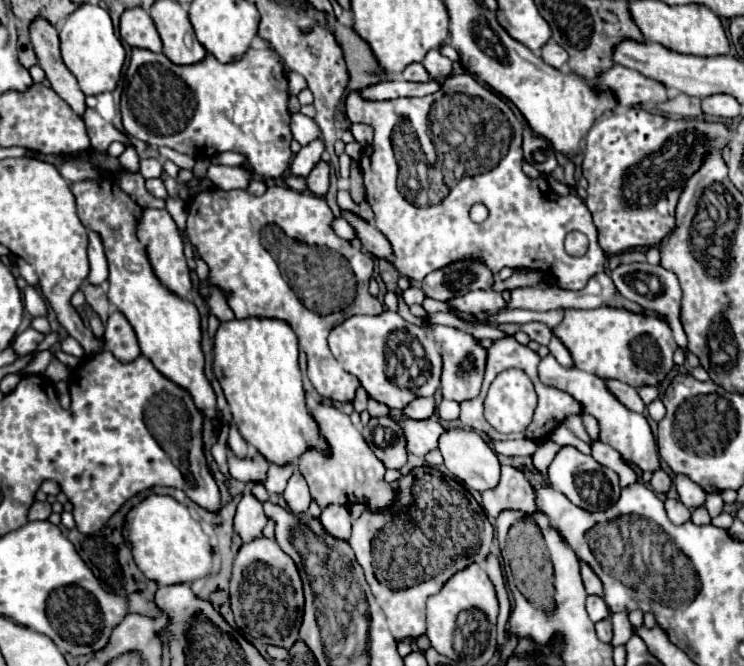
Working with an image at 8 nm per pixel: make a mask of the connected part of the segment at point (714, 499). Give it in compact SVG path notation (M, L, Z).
M708 494L706 496L706 510L710 512L710 516L714 518L714 516L718 516L720 512L722 512L722 506L724 506L724 500L722 500L722 496L720 494Z

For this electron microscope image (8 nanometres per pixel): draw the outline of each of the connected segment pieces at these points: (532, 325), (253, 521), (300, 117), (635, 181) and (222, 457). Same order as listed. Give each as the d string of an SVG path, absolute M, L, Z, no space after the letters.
M528 322L528 324L522 324L520 326L522 332L526 332L530 336L530 340L538 342L538 344L548 344L550 338L552 338L552 330L542 324L542 322Z
M244 494L236 508L234 532L246 544L246 542L262 538L264 526L266 526L266 514L262 510L262 504L252 494Z
M292 114L292 124L290 124L290 128L292 128L292 136L294 136L294 140L298 140L302 146L306 146L310 140L314 140L314 138L320 138L320 128L316 126L316 122L312 120L312 118L308 118L308 116L304 116L304 114Z
M640 108L622 110L592 126L586 136L582 174L588 180L586 206L594 216L600 248L606 254L620 254L636 246L658 246L662 238L674 230L674 208L682 192L682 184L698 170L706 152L722 152L726 144L728 128L724 124L706 120L668 120Z
M227 423L222 424L218 441L216 442L216 444L214 444L214 446L212 446L211 449L211 454L213 456L213 459L218 464L219 470L222 472L222 474L224 474L224 478L226 478L226 482L228 482L228 480L232 480L232 476L230 476L230 472L228 470L228 465L227 465L228 433L229 433L228 424Z

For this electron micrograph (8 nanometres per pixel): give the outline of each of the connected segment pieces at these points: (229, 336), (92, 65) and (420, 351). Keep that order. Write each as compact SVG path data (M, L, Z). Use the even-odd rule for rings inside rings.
M246 318L222 322L214 336L214 374L220 380L224 396L230 404L232 418L240 428L242 438L254 446L266 462L286 466L296 462L306 450L314 448L324 456L330 456L330 446L320 434L316 420L306 408L306 392L302 386L302 372L298 366L298 340L294 330L282 320L270 318Z
M82 4L76 12L72 12L60 26L60 50L64 64L78 78L80 90L84 94L96 96L102 92L112 92L116 88L126 60L126 52L118 36L114 34L108 10L92 4Z
M398 312L352 316L330 332L328 346L340 366L360 380L368 396L390 408L404 408L420 396L434 396L440 386L442 358L438 346L424 334L424 328L406 322Z

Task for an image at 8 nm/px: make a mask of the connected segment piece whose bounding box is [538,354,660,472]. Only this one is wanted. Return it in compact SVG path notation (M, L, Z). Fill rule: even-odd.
M548 354L546 358L540 360L540 366L538 366L538 376L540 376L540 382L544 386L554 386L558 390L564 390L568 394L572 394L584 408L584 412L596 416L598 424L600 424L600 440L604 444L610 444L612 448L616 448L622 458L630 464L636 464L640 466L642 470L658 470L660 468L660 460L658 460L658 450L656 450L656 440L652 436L652 430L650 430L650 424L648 420L642 416L642 414L636 414L636 412L630 412L626 406L622 406L610 392L608 388L602 384L602 380L594 374L588 374L588 372L582 372L578 368L562 368L552 354Z

